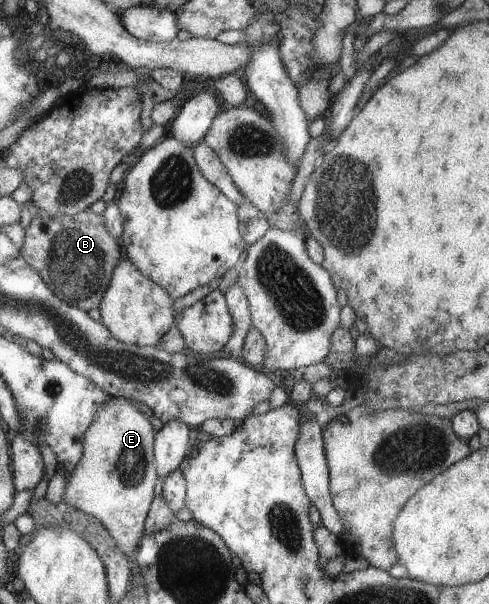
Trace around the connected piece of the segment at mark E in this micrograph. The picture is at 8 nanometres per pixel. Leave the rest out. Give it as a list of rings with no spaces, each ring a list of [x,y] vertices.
[[[112,397],[104,407],[101,407],[96,414],[95,423],[86,432],[84,455],[71,478],[68,479],[64,498],[64,505],[79,507],[98,518],[109,529],[117,548],[132,563],[133,572],[138,566],[136,554],[146,533],[146,520],[156,497],[158,477],[154,457],[154,440],[158,432],[155,432],[153,424],[147,418],[137,406],[127,402],[125,397]]]

